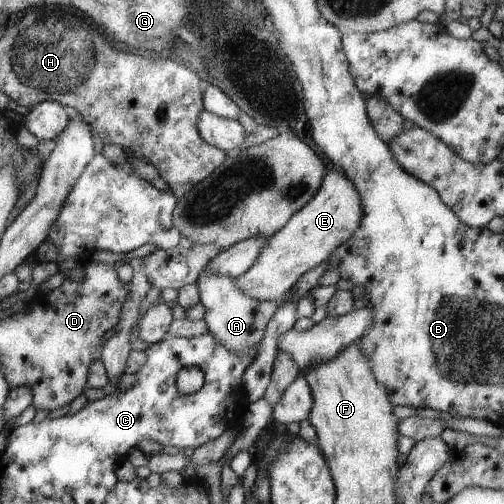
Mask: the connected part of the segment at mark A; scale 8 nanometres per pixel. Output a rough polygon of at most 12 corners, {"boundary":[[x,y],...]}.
{"boundary":[[310,269],[284,296],[257,301],[235,279],[196,284],[209,333],[234,352],[256,347],[285,300],[300,301],[327,270]]}

